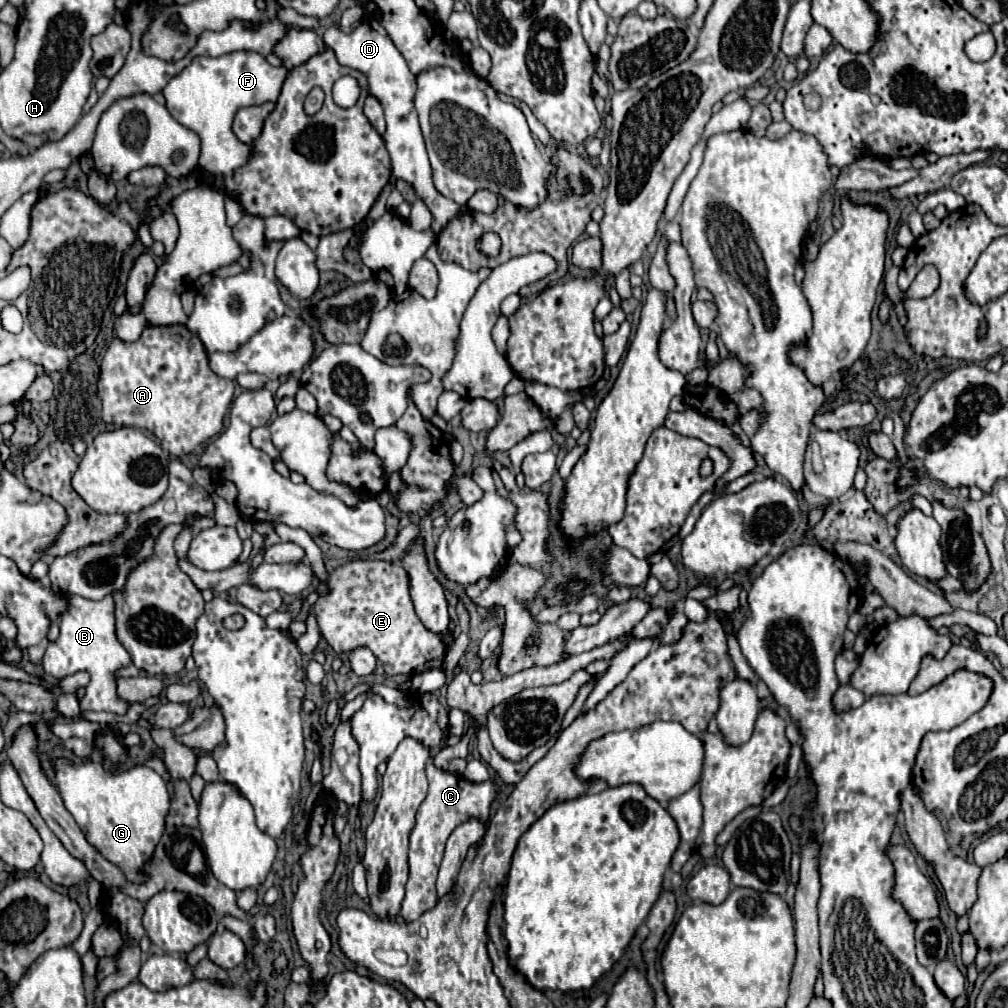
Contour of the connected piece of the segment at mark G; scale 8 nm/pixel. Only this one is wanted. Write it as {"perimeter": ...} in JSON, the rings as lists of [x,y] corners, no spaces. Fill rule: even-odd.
{"perimeter":[[[57,758],[55,760],[55,786],[65,802],[65,808],[71,812],[71,816],[75,818],[75,822],[79,824],[87,840],[109,862],[117,864],[125,872],[127,880],[143,882],[145,880],[143,864],[149,860],[149,856],[153,854],[161,838],[161,832],[165,828],[165,814],[169,810],[169,792],[167,792],[167,784],[163,782],[163,778],[147,766],[135,766],[121,774],[109,774],[101,762],[87,760],[81,764],[75,764],[67,758]]]}

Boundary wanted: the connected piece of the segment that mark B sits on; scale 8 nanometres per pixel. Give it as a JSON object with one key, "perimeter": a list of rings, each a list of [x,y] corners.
{"perimeter":[[[69,596],[67,606],[61,612],[61,634],[55,642],[49,642],[43,656],[45,674],[53,678],[65,678],[79,670],[87,670],[91,674],[91,682],[85,696],[81,698],[81,710],[105,710],[125,714],[129,704],[117,694],[115,672],[127,666],[131,666],[131,656],[115,636],[113,598],[105,596],[103,600],[93,602],[81,596]]]}

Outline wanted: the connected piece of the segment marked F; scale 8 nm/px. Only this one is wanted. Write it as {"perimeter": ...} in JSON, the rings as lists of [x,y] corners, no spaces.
{"perimeter":[[[231,52],[219,58],[199,56],[181,74],[171,78],[163,88],[167,110],[179,124],[197,132],[201,138],[199,168],[211,174],[229,176],[233,170],[249,160],[251,146],[237,140],[231,130],[233,116],[243,106],[259,106],[263,102],[277,102],[281,86],[287,78],[287,68],[271,66],[257,52]]]}

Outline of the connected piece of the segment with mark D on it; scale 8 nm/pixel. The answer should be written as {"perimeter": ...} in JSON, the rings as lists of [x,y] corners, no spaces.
{"perimeter":[[[365,20],[349,34],[343,34],[337,26],[333,26],[325,32],[323,40],[325,40],[327,48],[331,48],[335,52],[339,64],[355,68],[355,70],[359,70],[367,76],[371,96],[375,96],[383,104],[383,110],[385,110],[387,130],[383,134],[383,140],[385,140],[385,146],[389,150],[389,156],[391,156],[393,176],[403,178],[405,182],[409,182],[415,188],[417,196],[425,200],[425,204],[429,206],[429,210],[433,214],[431,228],[433,228],[435,234],[439,234],[447,226],[447,222],[451,218],[455,218],[465,208],[455,204],[453,200],[441,196],[433,186],[431,166],[429,166],[429,158],[427,158],[427,152],[425,152],[425,142],[423,142],[423,136],[421,136],[417,110],[413,106],[417,80],[411,74],[405,58],[395,48],[395,44],[387,36],[385,28],[377,20]]]}

